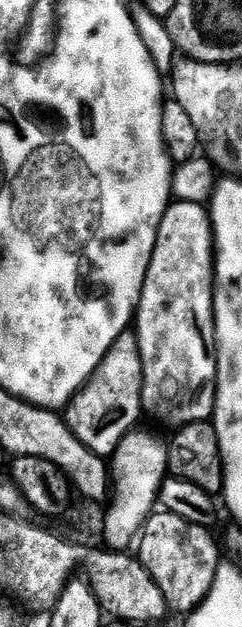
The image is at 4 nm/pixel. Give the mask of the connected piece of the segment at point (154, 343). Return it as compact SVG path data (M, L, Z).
M175 202L161 218L149 270L141 290L139 306L133 321L133 335L139 342L139 358L143 367L142 411L151 420L170 430L202 424L212 419L215 410L215 361L209 344L203 341L199 315L213 299L213 233L208 209L202 204Z

